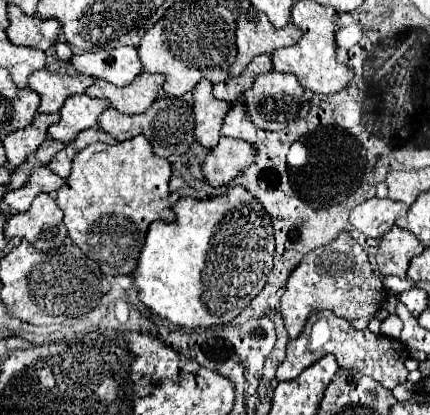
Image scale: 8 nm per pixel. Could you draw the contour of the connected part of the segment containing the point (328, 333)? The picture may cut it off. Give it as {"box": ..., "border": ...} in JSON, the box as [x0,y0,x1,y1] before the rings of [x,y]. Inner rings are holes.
{"box":[276,312,408,390],"border":[[[312,312],[304,332],[296,338],[290,340],[286,346],[286,360],[278,366],[276,378],[278,382],[288,382],[300,376],[300,372],[308,366],[312,366],[316,360],[320,360],[326,354],[334,354],[340,368],[344,370],[358,370],[374,380],[378,380],[382,386],[388,390],[396,388],[398,384],[406,382],[408,370],[404,366],[404,360],[408,358],[408,350],[400,340],[388,338],[388,336],[378,336],[372,334],[368,328],[366,330],[354,330],[344,318],[338,318],[334,312]]]}

